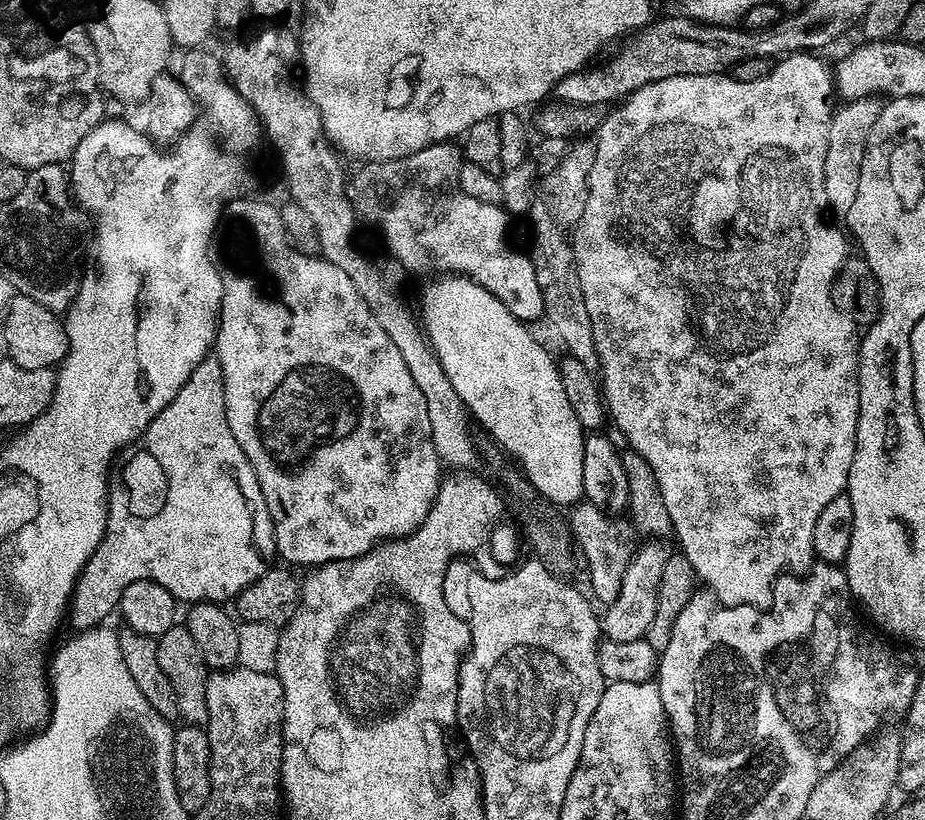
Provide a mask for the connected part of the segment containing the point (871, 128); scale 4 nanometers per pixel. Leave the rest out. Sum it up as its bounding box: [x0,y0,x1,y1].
[826,96,884,214]

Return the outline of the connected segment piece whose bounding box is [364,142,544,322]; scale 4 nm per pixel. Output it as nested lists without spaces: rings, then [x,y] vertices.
[[[445,142],[418,150],[418,154],[410,154],[406,158],[374,160],[365,167],[368,168],[364,172],[368,179],[368,200],[380,223],[385,246],[408,272],[467,276],[490,290],[490,294],[494,294],[494,298],[498,298],[514,318],[525,322],[541,319],[544,316],[542,290],[536,281],[531,255],[512,241],[510,216],[500,204],[487,204],[478,198],[470,198],[470,194],[460,196],[460,192],[456,192],[456,186],[460,185],[461,165],[461,149],[455,143]]]

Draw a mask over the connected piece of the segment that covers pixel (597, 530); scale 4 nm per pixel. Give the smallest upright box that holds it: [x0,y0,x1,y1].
[568,502,638,606]

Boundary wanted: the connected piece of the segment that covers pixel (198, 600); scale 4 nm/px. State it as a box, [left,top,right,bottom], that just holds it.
[70,354,277,630]

